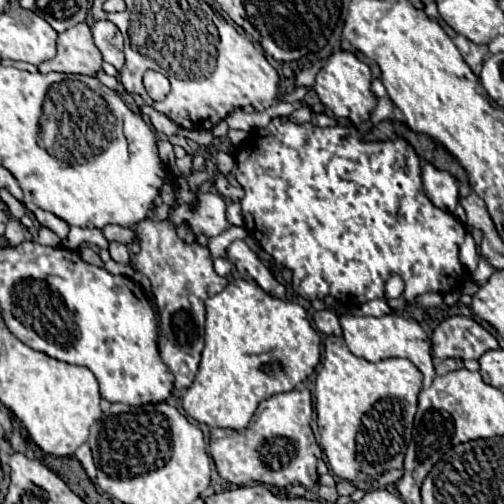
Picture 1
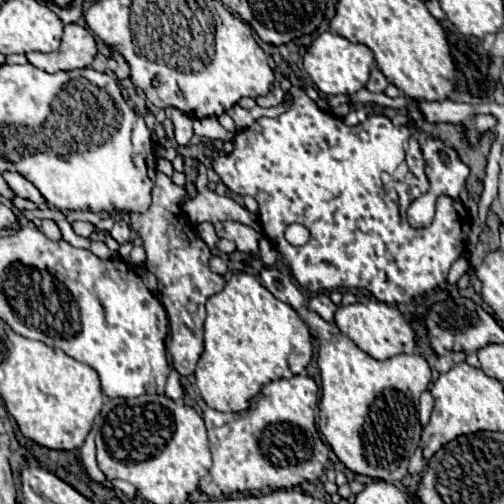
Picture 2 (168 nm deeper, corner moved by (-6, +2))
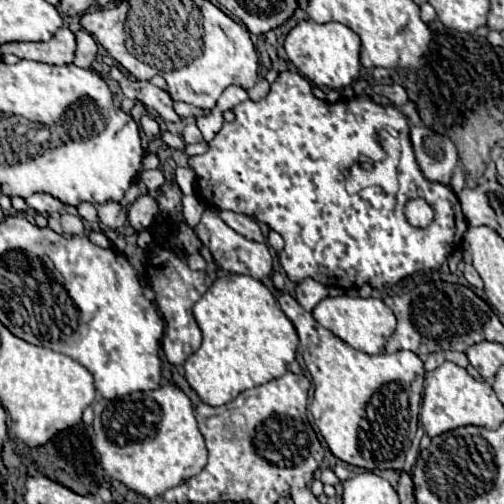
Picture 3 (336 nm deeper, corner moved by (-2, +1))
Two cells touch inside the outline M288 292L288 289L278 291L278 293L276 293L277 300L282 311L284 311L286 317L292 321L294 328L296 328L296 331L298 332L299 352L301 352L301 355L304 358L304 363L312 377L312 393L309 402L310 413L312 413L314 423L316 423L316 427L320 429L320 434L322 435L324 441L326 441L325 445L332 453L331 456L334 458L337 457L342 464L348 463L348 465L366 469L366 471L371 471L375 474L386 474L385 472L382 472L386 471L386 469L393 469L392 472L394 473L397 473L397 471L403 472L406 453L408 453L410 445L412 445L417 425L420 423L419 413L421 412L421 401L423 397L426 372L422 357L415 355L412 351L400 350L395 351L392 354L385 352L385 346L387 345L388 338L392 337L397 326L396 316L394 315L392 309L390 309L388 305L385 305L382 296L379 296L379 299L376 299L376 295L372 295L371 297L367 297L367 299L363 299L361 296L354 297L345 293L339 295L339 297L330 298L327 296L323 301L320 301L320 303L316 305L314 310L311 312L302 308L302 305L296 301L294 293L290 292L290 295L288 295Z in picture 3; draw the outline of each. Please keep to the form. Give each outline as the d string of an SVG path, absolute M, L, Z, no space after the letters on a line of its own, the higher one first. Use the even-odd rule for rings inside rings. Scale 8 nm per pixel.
M288 289L276 293L278 303L286 317L292 321L298 332L299 352L312 377L312 393L310 397L310 413L314 417L316 427L320 429L325 445L331 451L331 456L337 457L340 463L366 469L375 474L386 474L386 469L392 472L403 472L406 453L412 445L417 425L420 423L421 401L425 381L425 369L422 357L409 350L394 353L379 353L368 355L354 349L340 337L325 329L314 319L311 311L306 311L296 301L294 293Z
M348 293L339 295L339 297L326 297L320 301L312 310L312 315L322 327L340 337L342 341L348 343L368 355L379 355L385 352L385 346L389 337L396 331L397 320L392 309L385 305L383 297L376 295L362 298L361 296L349 296Z

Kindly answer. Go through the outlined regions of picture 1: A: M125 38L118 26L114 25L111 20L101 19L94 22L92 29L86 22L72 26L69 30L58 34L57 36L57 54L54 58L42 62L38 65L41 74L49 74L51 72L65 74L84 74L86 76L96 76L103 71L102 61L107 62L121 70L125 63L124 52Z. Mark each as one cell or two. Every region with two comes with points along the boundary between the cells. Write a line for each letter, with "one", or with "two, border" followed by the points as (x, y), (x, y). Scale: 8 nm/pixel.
A: two, border (91, 29), (93, 41), (103, 59)

